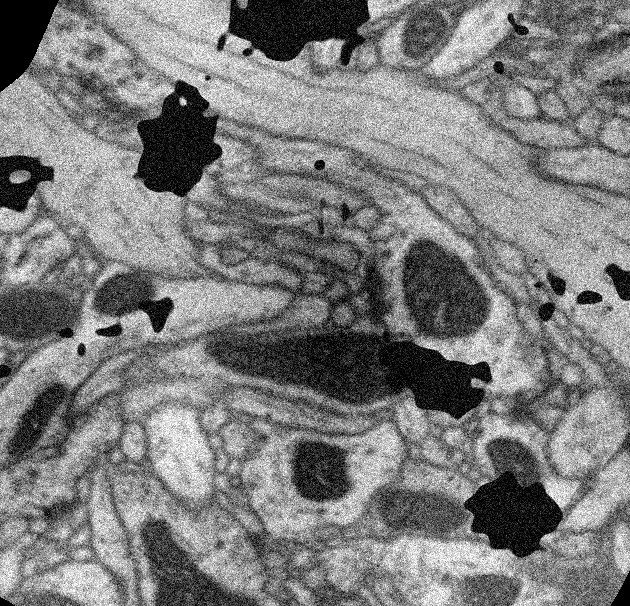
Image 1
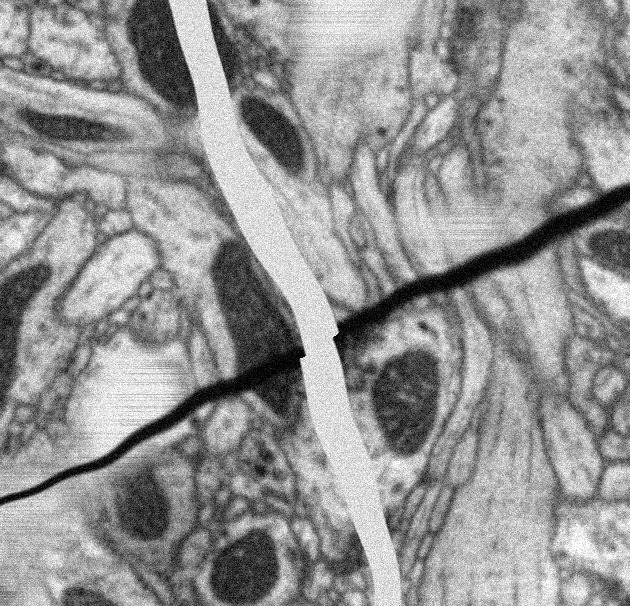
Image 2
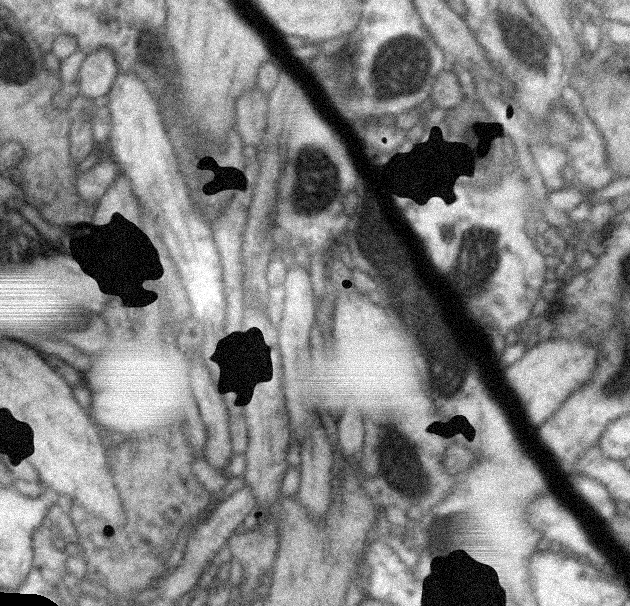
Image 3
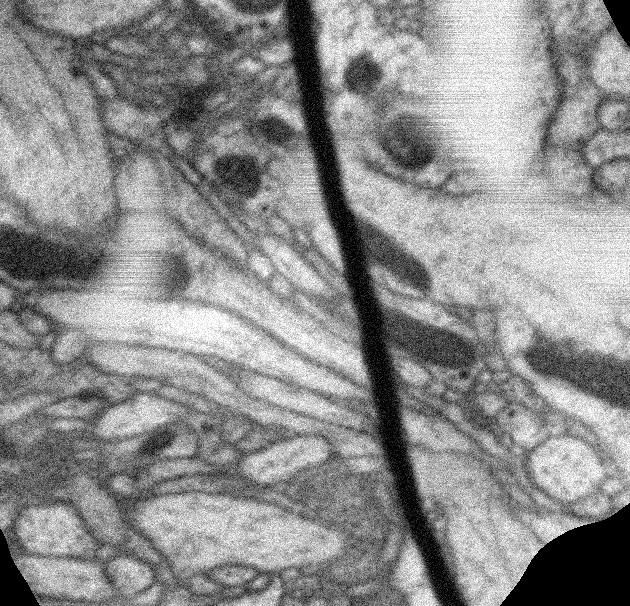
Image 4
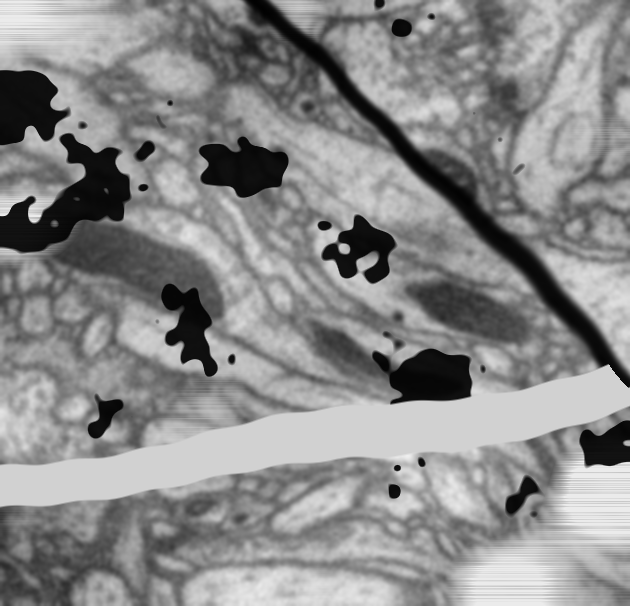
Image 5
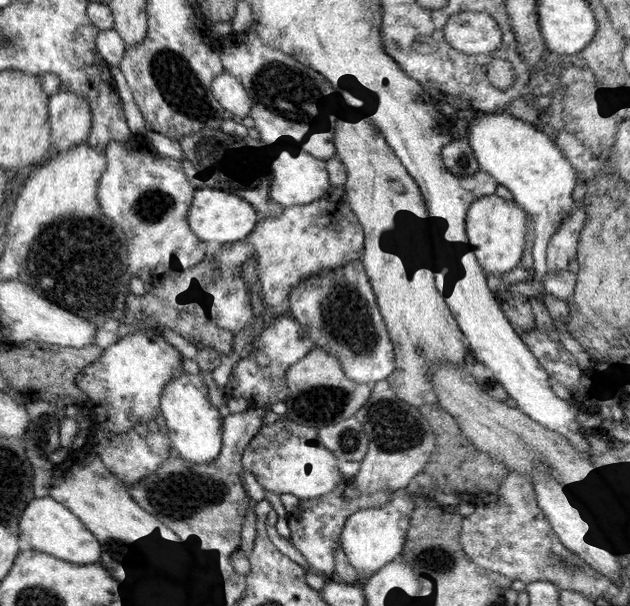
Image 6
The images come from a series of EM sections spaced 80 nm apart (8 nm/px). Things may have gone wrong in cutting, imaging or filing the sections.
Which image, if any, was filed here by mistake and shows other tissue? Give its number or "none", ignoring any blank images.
6

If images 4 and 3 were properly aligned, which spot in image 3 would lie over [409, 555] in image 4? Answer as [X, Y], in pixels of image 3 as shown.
[167, 585]

